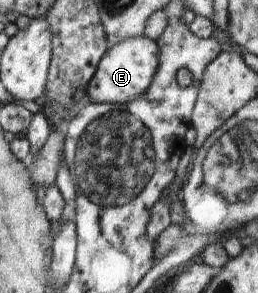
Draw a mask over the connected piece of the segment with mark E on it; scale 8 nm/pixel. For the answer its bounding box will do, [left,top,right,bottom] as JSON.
[86,36,159,104]

